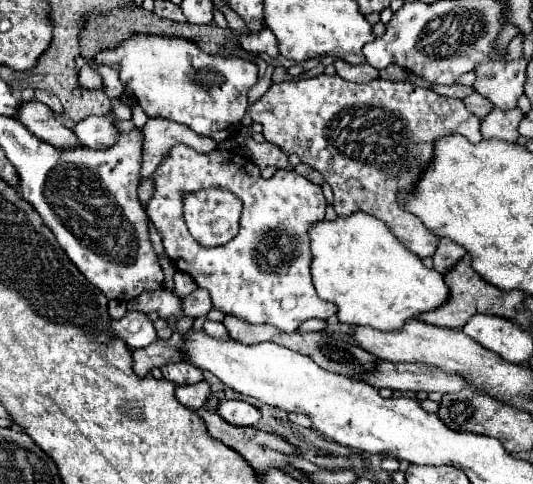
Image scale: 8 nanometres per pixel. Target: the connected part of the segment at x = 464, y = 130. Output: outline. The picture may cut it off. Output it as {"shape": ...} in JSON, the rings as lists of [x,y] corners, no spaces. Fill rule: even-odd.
{"shape":[[[318,75],[312,79],[294,79],[274,83],[266,95],[262,95],[248,109],[252,121],[262,125],[262,135],[268,143],[280,147],[286,155],[296,153],[302,163],[316,169],[334,191],[334,211],[338,217],[348,217],[354,211],[374,215],[420,259],[432,257],[436,251],[438,235],[428,231],[422,221],[404,211],[398,203],[398,193],[408,191],[412,183],[418,183],[420,173],[430,165],[434,157],[434,141],[444,135],[464,135],[470,143],[482,141],[480,119],[470,115],[460,99],[448,99],[432,89],[422,89],[410,81],[384,81],[374,79],[368,83],[350,83],[342,77]]]}

